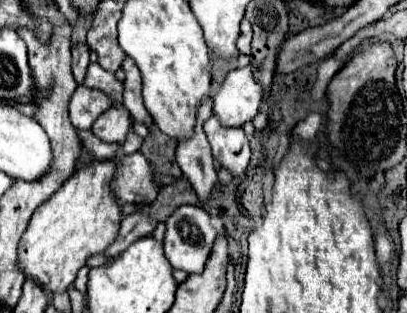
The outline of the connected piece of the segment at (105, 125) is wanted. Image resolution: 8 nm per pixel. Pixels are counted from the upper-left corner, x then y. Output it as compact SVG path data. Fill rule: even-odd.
M112 106L112 108L108 108L106 112L102 112L94 120L90 132L94 136L98 136L100 140L104 140L104 142L124 144L126 134L128 134L128 128L130 128L130 120L128 118L130 118L130 114L128 114L126 108Z

